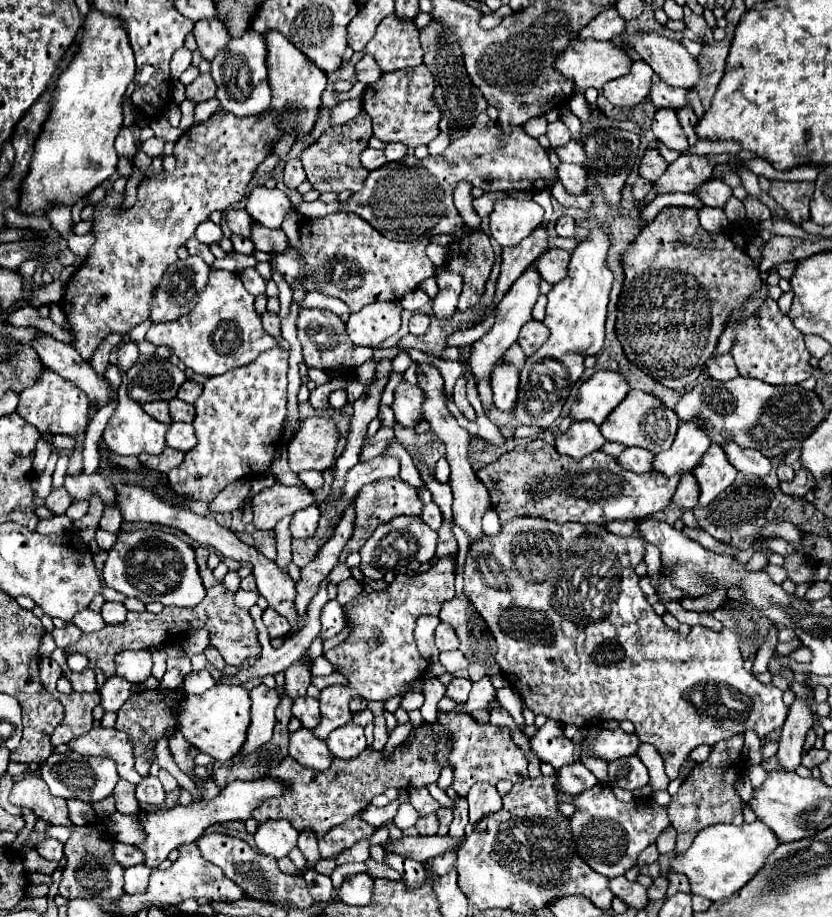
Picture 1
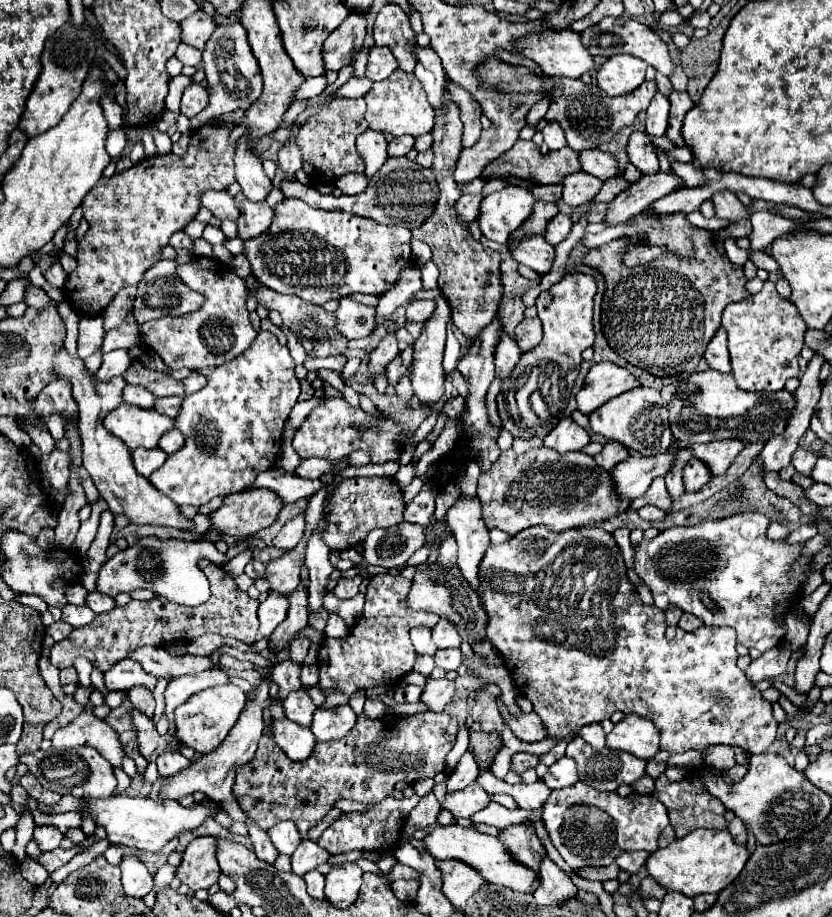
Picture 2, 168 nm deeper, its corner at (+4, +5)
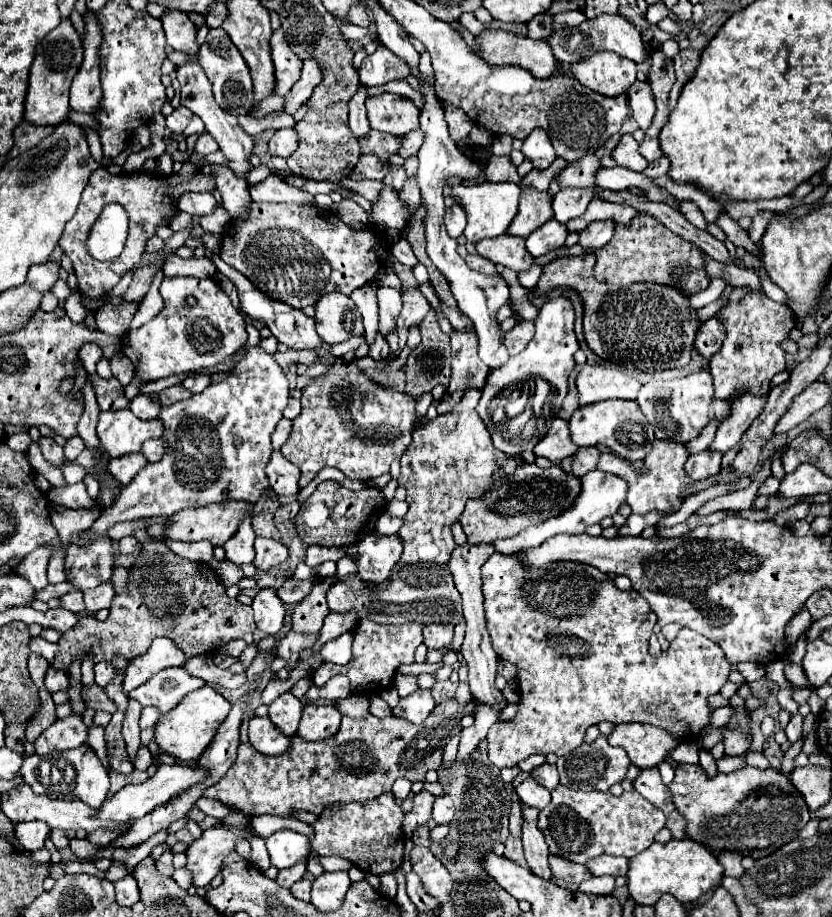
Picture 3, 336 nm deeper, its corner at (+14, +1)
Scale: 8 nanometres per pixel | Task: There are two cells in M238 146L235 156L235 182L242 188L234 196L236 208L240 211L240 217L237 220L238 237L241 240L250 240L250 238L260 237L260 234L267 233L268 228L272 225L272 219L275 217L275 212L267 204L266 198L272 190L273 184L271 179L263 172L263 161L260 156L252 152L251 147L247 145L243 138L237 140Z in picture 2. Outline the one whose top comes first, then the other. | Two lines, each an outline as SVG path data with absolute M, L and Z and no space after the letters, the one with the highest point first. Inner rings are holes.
M243 138L237 140L235 156L235 182L242 188L242 193L248 201L257 205L266 201L273 184L263 172L263 161L252 152Z
M242 191L233 198L236 208L240 211L240 217L237 220L238 237L245 241L267 233L268 228L272 225L272 219L275 217L274 210L267 202L264 201L257 205L248 201Z

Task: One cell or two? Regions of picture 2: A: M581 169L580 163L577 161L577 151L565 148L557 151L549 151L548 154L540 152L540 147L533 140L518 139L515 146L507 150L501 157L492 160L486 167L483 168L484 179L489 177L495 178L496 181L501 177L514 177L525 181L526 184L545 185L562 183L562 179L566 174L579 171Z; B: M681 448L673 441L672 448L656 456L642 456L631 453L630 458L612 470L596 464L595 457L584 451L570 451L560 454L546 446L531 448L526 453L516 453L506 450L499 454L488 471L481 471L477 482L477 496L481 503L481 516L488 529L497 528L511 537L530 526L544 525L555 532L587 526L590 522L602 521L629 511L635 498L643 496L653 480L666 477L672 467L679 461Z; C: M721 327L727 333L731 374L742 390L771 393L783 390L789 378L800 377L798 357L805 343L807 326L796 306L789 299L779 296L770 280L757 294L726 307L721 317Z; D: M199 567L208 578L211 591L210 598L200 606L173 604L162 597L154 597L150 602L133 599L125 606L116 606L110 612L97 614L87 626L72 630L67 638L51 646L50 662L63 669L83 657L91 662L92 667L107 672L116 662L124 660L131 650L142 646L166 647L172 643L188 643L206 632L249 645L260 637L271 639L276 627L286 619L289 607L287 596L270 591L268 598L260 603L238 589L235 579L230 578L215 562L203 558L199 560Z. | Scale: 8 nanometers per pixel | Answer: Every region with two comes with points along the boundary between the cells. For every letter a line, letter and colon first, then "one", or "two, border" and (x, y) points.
A: one
B: two, border (609, 470), (614, 486), (632, 501)
C: one
D: two, border (261, 603), (256, 609), (258, 634), (260, 636)

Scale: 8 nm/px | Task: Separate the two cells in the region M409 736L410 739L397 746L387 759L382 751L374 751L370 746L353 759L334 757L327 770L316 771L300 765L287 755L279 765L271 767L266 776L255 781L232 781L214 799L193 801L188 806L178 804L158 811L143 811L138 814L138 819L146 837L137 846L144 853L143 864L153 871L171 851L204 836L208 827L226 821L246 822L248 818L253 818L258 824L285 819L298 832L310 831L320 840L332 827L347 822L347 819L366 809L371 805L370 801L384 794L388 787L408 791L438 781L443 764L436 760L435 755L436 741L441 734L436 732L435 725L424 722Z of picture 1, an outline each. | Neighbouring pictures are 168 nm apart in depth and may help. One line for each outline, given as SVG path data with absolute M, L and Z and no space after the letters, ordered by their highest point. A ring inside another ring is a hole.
M424 722L409 736L410 739L397 746L387 759L382 751L374 751L370 746L353 759L334 757L331 766L324 771L304 767L287 755L264 776L283 782L287 786L286 792L279 797L264 800L252 811L251 818L258 824L285 819L298 832L310 831L320 840L332 827L347 822L347 819L366 809L371 805L370 801L377 795L384 794L388 787L404 788L408 791L436 783L443 767L435 757L436 741L441 734L436 732L435 725Z
M262 777L255 781L236 780L226 785L214 799L193 801L188 806L176 805L172 808L163 807L158 811L143 811L138 814L140 828L146 837L137 846L144 853L146 867L152 871L160 865L171 851L179 850L179 847L187 843L194 843L204 836L208 827L217 823L228 821L246 822L251 818L251 813L266 799L279 797L286 792L287 786L277 779Z

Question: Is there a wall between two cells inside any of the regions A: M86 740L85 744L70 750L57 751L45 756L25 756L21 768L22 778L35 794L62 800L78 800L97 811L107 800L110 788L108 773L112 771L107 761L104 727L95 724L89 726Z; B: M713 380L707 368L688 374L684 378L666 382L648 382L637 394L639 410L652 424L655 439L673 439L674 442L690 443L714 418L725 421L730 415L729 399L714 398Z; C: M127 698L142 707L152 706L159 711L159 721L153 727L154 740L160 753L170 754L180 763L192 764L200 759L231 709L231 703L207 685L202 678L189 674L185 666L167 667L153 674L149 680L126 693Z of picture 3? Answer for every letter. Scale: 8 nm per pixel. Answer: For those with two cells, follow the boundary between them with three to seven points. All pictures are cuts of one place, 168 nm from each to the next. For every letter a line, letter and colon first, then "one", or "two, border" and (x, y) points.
A: two, border (86, 742), (97, 757), (108, 772)
B: one
C: two, border (206, 685), (188, 692), (160, 717)

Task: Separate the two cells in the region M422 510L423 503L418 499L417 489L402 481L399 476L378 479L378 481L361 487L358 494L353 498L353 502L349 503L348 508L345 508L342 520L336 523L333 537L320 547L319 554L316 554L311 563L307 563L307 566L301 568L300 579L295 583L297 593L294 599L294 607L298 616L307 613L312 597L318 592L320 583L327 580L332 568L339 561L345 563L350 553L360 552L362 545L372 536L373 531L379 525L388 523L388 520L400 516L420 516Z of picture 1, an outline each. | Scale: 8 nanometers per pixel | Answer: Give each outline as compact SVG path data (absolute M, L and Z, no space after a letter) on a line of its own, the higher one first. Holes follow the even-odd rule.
M399 476L378 479L378 481L364 485L353 498L353 502L355 502L355 526L352 536L346 542L344 550L341 551L339 558L341 563L345 563L350 553L360 552L362 545L372 536L373 531L379 525L400 516L420 516L420 512L423 510L423 503L418 499L417 489L402 481Z
M351 502L348 508L345 508L342 520L336 523L333 537L320 547L319 554L316 554L311 563L301 568L300 579L295 583L297 593L294 607L298 616L307 613L308 605L318 592L320 583L327 580L332 568L339 562L341 551L352 536L354 526L355 502Z

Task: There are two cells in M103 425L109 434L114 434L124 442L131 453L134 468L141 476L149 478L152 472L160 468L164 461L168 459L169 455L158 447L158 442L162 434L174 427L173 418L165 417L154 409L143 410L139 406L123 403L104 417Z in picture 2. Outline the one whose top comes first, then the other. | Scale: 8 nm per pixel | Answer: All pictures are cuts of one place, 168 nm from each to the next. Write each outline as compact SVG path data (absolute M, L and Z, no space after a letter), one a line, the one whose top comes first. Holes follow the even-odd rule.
M123 403L103 420L104 429L120 438L129 452L138 448L156 448L160 437L174 427L174 419L156 410L143 410L139 406Z
M159 447L156 448L138 448L133 450L131 453L132 460L134 461L134 468L138 471L138 474L149 478L152 472L157 468L160 468L164 461L168 459L168 454L161 450Z

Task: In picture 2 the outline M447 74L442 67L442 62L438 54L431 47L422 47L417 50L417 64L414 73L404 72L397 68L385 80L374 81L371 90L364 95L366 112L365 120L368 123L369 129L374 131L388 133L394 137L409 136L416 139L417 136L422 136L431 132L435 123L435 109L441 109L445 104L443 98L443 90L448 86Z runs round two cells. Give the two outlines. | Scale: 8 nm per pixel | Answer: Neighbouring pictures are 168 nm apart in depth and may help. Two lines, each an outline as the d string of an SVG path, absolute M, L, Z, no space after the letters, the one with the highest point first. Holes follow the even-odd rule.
M431 47L418 48L414 74L422 82L428 103L433 109L441 109L445 104L443 90L448 86L449 78L442 67L440 57Z
M397 68L385 80L374 81L371 90L364 95L366 112L365 120L369 129L388 133L394 137L409 136L416 139L431 132L435 123L435 109L428 103L428 97L422 82L414 73L404 72Z

